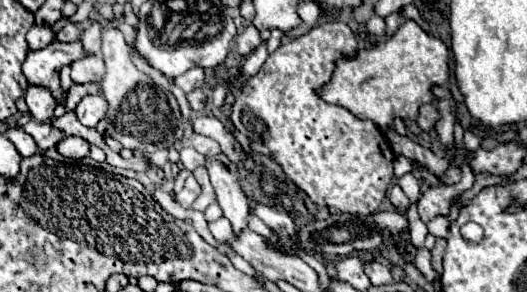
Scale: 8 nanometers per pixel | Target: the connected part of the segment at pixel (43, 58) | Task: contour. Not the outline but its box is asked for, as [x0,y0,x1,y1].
[23,41,85,103]

